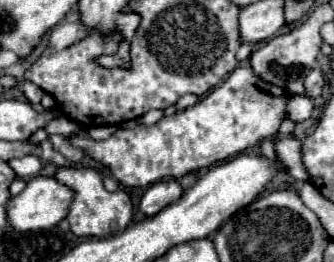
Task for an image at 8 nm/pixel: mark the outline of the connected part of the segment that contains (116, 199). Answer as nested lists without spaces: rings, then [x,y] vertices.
[[[59,167],[53,175],[59,183],[63,183],[65,187],[69,187],[73,191],[73,201],[69,205],[69,213],[67,213],[67,221],[71,225],[73,235],[77,237],[109,237],[113,233],[123,231],[133,217],[133,205],[131,199],[125,191],[115,191],[109,193],[103,187],[103,179],[95,169],[69,169],[69,167]]]

